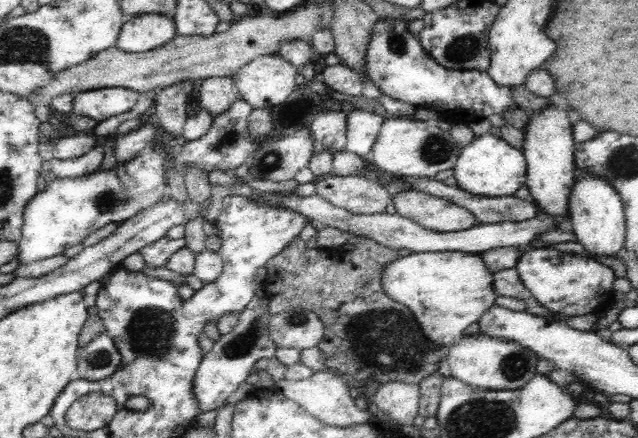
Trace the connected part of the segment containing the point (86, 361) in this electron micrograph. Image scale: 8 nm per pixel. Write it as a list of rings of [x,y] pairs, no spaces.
[[[106,331],[94,336],[78,357],[76,376],[86,381],[100,382],[115,374],[123,362],[116,343]]]

